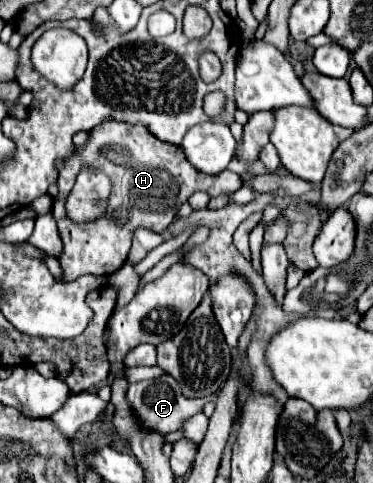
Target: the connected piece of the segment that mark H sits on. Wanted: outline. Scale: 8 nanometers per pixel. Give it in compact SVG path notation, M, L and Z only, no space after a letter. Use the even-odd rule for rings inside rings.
M107 121L97 125L89 133L89 141L79 147L79 151L65 161L59 173L59 195L53 201L53 217L63 239L63 255L59 263L63 267L63 277L75 281L81 275L113 275L123 267L127 253L131 249L131 239L135 229L151 229L163 233L177 215L177 209L195 191L207 191L211 197L219 193L233 193L243 183L237 173L223 171L215 177L199 173L185 157L181 147L159 141L143 125L131 125L123 121ZM83 165L93 165L105 171L113 181L113 193L109 197L107 213L89 225L73 223L65 213L65 199L75 185L75 177Z

